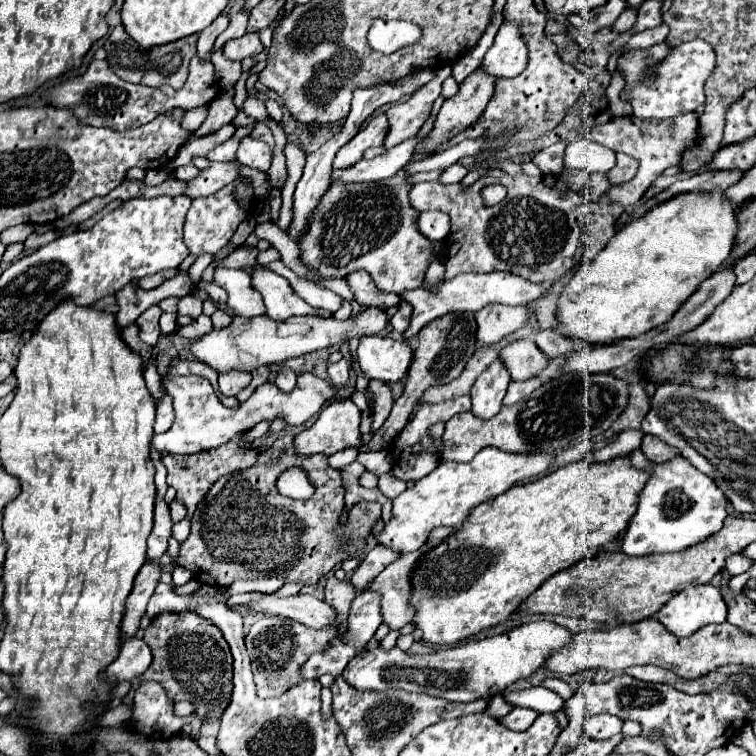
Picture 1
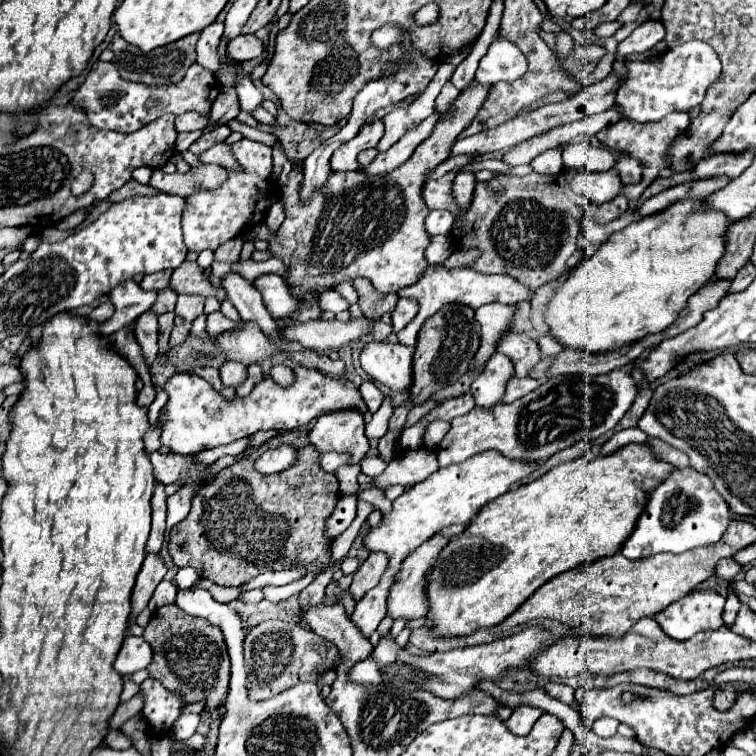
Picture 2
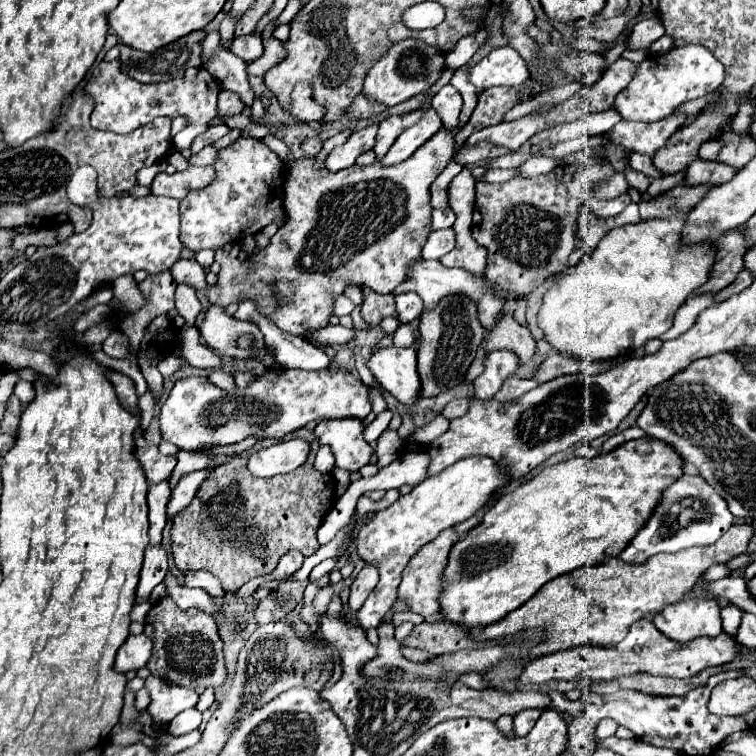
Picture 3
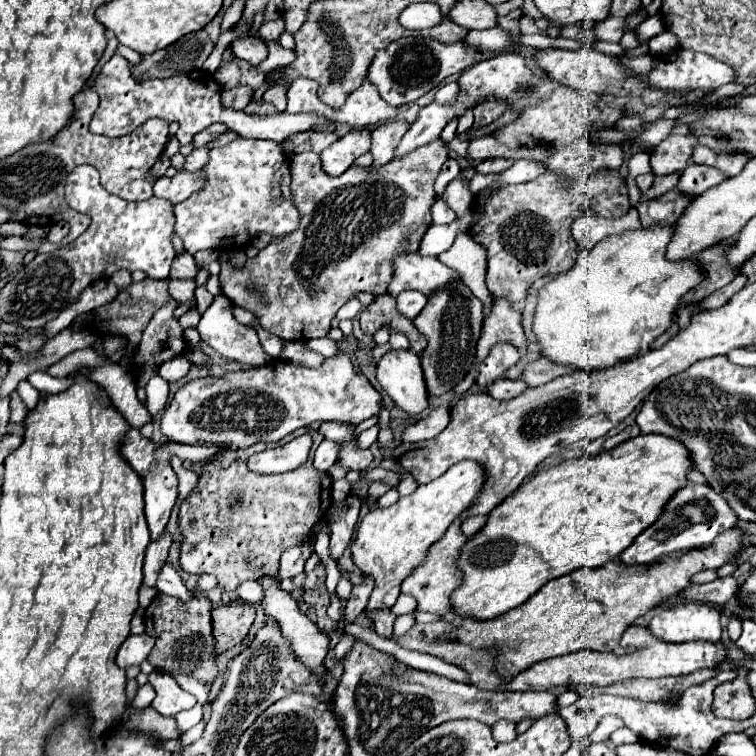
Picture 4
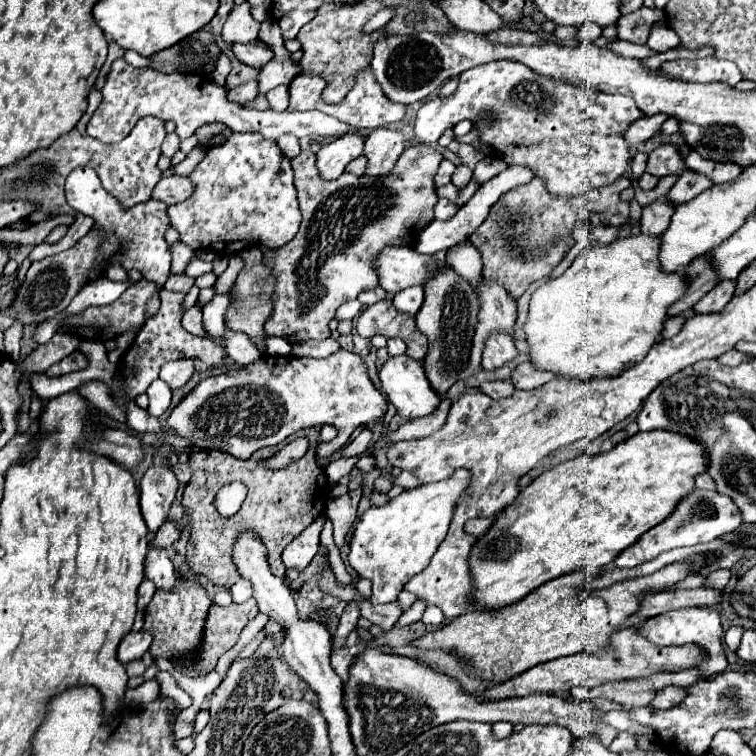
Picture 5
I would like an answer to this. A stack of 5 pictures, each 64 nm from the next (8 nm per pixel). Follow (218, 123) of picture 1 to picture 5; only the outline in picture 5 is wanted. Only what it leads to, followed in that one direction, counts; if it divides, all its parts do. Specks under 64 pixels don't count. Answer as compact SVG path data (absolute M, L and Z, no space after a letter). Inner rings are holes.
M250 80L246 84L236 86L234 90L228 92L228 96L232 98L232 102L240 102L240 104L248 104L250 100L254 100L258 96L258 82Z

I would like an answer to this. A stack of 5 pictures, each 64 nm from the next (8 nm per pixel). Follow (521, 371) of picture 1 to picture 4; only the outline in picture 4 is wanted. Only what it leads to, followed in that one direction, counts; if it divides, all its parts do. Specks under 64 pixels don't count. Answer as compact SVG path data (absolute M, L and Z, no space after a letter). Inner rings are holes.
M494 296L492 308L484 314L482 332L476 344L476 358L482 360L482 350L490 350L494 342L514 342L514 346L526 350L526 336L520 324L520 312L514 310L512 304L502 296Z

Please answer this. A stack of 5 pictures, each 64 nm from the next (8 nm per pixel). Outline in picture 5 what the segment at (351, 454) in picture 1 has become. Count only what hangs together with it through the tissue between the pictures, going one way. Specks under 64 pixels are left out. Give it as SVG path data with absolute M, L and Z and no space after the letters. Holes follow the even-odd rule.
M340 348L328 358L296 358L296 356L264 356L250 366L240 370L230 370L220 376L210 376L202 380L170 414L168 428L194 442L194 446L202 450L222 450L232 454L234 458L248 460L256 450L266 446L276 446L286 440L290 434L310 428L330 424L338 430L338 436L326 446L320 446L316 458L328 458L332 452L346 444L352 432L362 424L372 424L380 416L386 414L386 398L374 388L372 380L366 374L366 364L356 352L348 352Z

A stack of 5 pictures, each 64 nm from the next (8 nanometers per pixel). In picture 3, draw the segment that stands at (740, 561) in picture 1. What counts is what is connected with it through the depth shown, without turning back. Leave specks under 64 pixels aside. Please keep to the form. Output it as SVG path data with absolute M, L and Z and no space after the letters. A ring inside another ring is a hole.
M714 564L704 576L702 576L702 580L704 582L710 582L710 580L718 580L718 578L724 578L726 574L732 574L730 570L728 570L728 566L726 564Z

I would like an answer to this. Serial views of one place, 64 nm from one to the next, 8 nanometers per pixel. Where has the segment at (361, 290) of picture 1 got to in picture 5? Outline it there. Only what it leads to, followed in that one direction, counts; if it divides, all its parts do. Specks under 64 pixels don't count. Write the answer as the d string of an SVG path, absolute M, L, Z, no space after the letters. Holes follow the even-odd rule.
M390 300L378 302L362 310L358 318L358 334L364 338L372 338L382 334L386 338L402 338L408 346L408 356L424 362L428 352L428 338L416 328L416 318L394 308Z

